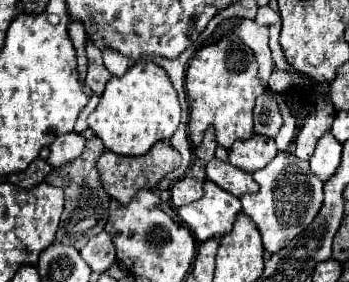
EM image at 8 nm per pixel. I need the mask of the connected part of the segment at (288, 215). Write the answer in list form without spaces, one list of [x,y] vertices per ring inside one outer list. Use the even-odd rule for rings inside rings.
[[[279,151],[269,165],[253,173],[253,179],[261,189],[253,195],[239,197],[243,205],[241,211],[251,217],[261,231],[263,247],[269,253],[277,253],[279,249],[283,249],[285,241],[301,235],[317,217],[323,205],[323,181],[311,171],[309,161],[303,161],[289,151]]]

